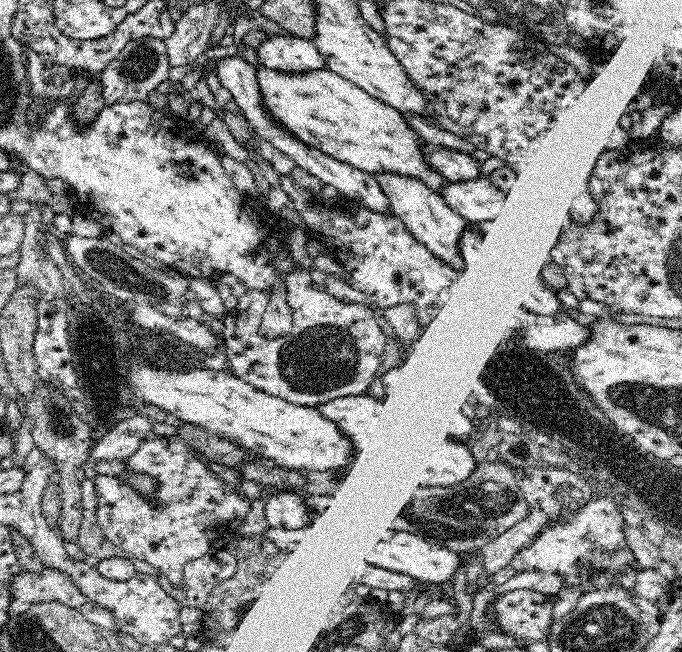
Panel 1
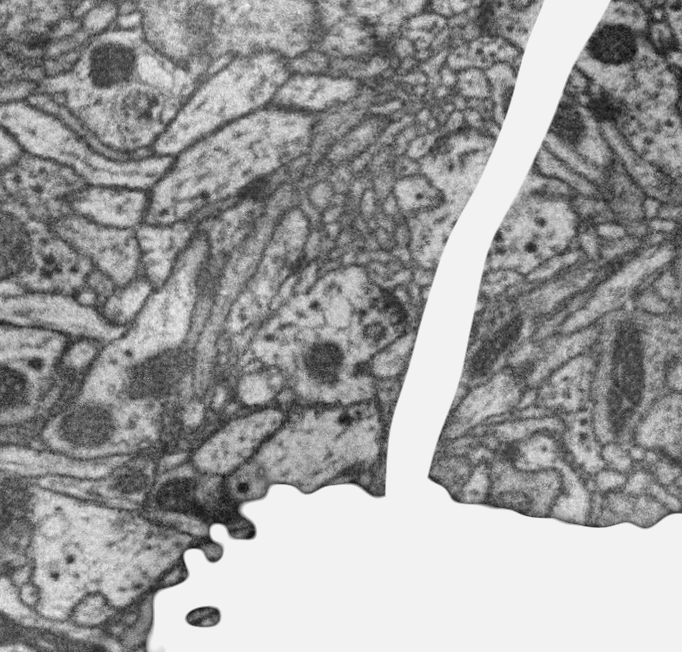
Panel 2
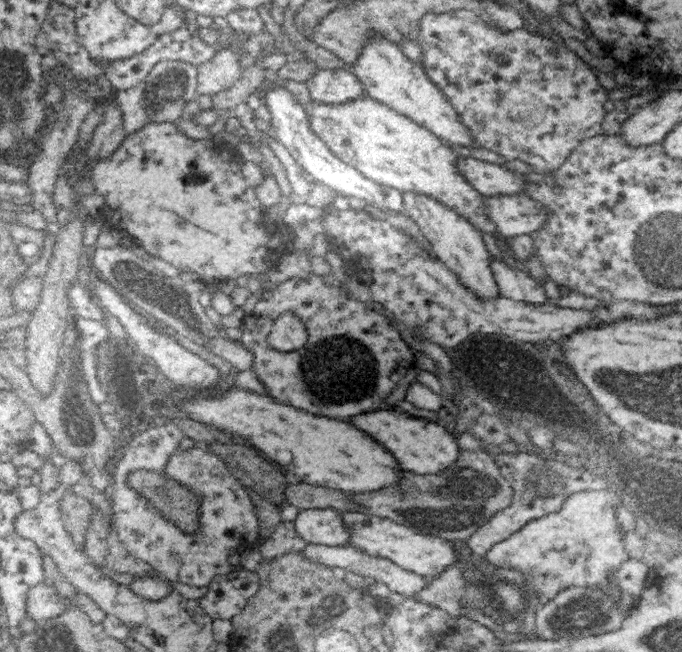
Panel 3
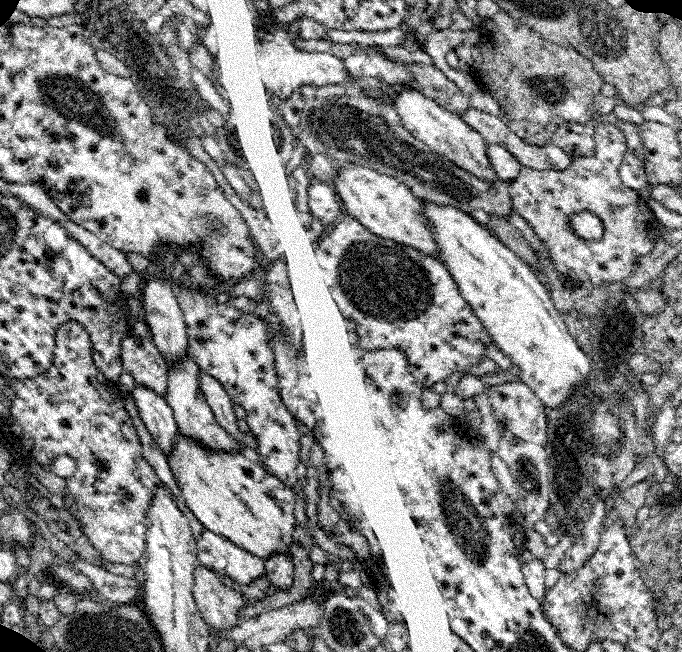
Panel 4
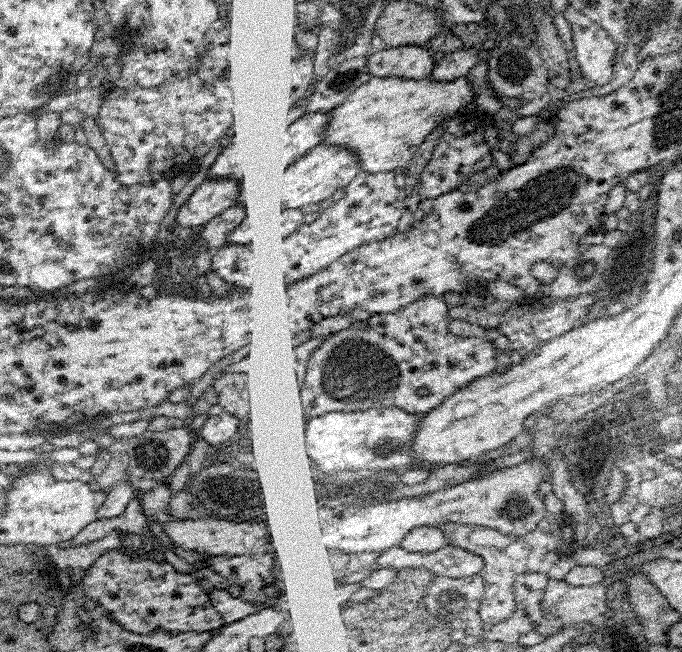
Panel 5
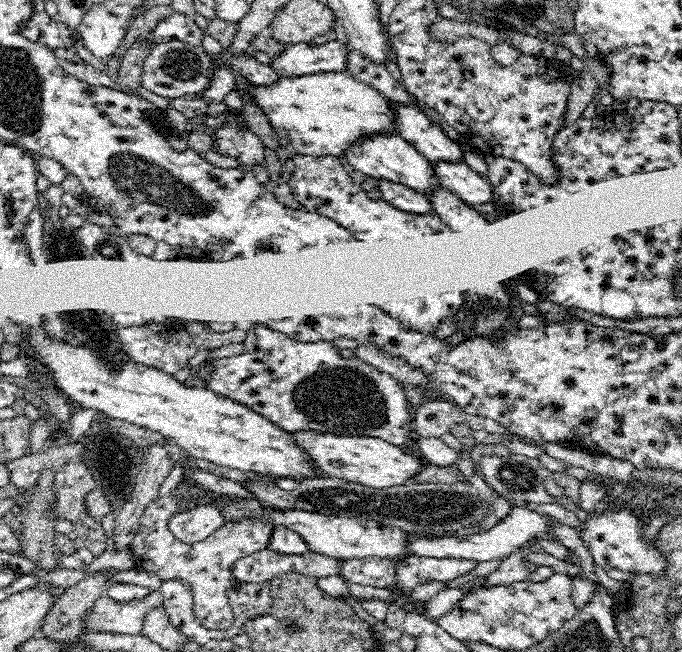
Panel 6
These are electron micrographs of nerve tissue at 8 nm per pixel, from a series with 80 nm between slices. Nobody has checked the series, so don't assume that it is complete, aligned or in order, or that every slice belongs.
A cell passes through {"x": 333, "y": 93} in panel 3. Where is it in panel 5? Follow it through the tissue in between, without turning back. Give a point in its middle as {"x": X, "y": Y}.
{"x": 415, "y": 62}

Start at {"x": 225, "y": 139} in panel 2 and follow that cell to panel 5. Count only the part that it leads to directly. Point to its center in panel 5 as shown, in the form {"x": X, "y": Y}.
{"x": 385, "y": 121}

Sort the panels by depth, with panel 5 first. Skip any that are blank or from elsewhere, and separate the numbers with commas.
5, 6, 4, 1, 3, 2

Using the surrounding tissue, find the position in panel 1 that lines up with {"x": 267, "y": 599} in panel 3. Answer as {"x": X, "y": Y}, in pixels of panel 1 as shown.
{"x": 237, "y": 581}

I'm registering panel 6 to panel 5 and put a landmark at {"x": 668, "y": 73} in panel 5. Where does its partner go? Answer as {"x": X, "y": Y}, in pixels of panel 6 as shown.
{"x": 24, "y": 58}

